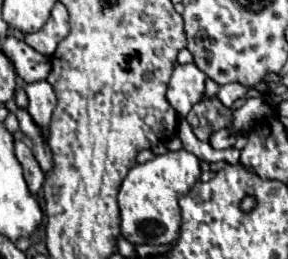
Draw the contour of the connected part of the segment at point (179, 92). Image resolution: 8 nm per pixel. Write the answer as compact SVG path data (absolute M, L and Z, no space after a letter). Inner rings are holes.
M195 64L175 66L167 88L167 100L181 118L185 118L187 112L193 108L193 104L197 104L203 98L205 80L207 76Z

